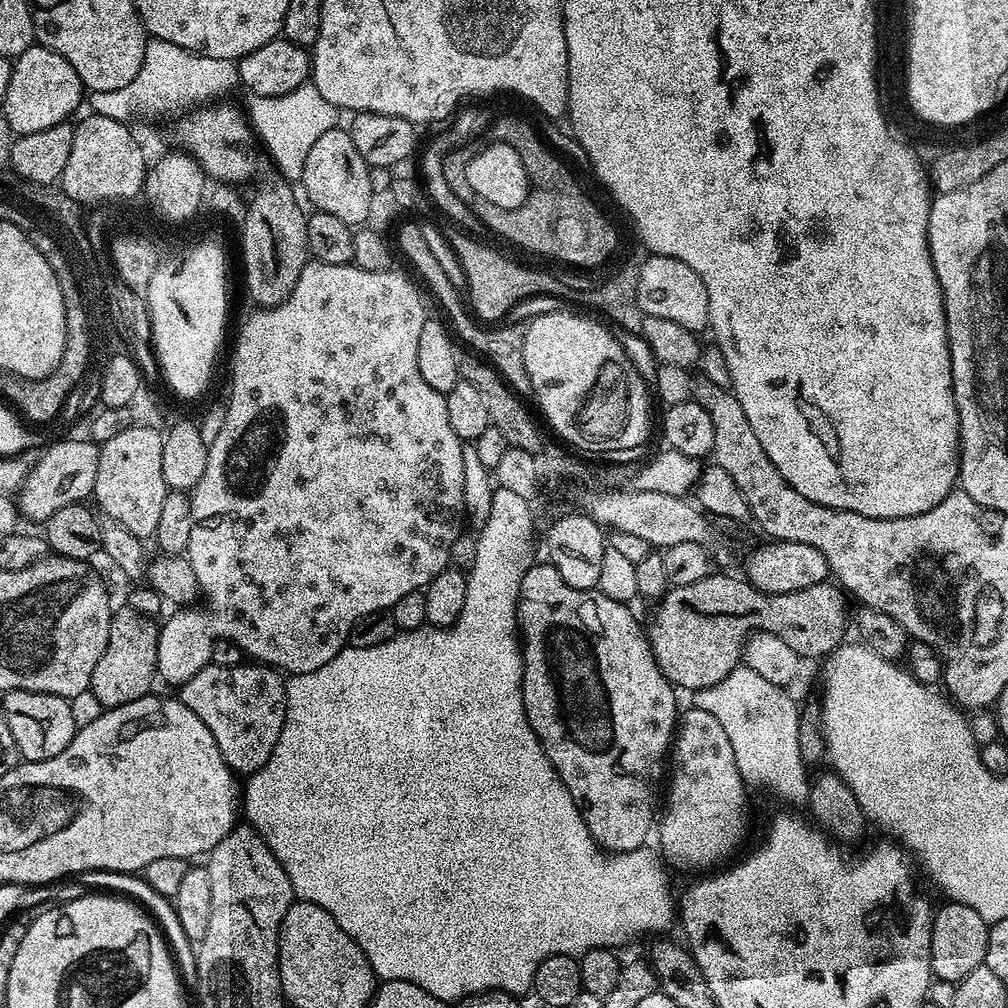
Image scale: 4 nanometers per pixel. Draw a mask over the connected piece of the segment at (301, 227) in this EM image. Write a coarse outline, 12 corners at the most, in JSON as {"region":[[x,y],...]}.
{"region":[[288,182],[247,205],[244,284],[260,308],[309,263],[308,216]]}

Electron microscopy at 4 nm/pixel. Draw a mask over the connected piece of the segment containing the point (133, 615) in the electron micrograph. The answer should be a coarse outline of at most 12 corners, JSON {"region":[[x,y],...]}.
{"region":[[113,613],[91,675],[103,709],[136,701],[156,680],[159,625]]}

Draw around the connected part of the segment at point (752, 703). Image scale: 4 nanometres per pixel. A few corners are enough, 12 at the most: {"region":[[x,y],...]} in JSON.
{"region":[[745,664],[691,705],[746,782],[805,805],[799,705]]}

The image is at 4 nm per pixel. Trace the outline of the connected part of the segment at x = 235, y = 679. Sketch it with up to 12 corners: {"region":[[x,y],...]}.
{"region":[[211,664],[179,687],[240,776],[269,760],[286,682]]}

